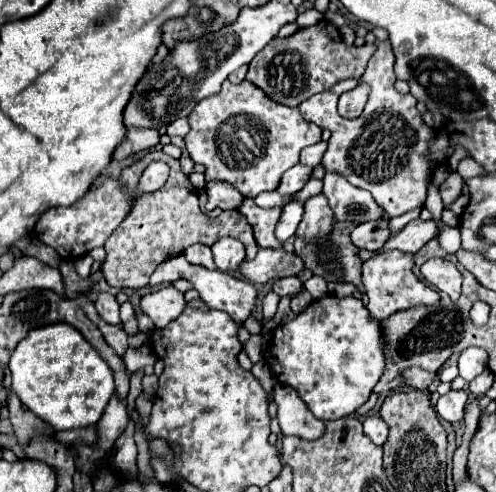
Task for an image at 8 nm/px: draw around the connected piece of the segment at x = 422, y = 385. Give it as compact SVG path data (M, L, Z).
M418 367L404 371L404 377L406 377L406 385L408 385L408 387L414 387L414 389L426 389L426 387L436 379L434 373L422 371L422 369L418 369Z

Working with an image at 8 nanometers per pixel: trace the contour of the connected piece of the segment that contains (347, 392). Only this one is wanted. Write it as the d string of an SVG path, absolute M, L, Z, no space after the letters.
M324 295L322 299L312 301L302 313L292 321L286 321L278 327L278 351L276 357L268 357L268 365L276 375L280 385L288 385L298 391L302 401L308 405L316 419L340 419L352 415L360 405L364 405L380 381L386 359L384 359L384 327L382 319L372 319L368 307L362 299L356 297L334 297Z

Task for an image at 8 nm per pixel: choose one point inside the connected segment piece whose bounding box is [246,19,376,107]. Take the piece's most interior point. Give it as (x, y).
(289, 70)

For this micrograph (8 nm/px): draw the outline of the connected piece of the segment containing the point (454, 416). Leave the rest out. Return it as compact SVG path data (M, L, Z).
M450 389L448 393L440 395L438 403L436 403L436 411L442 419L454 423L454 421L460 421L464 417L464 407L466 407L466 399L468 399L468 393L464 389L460 391L454 391Z

